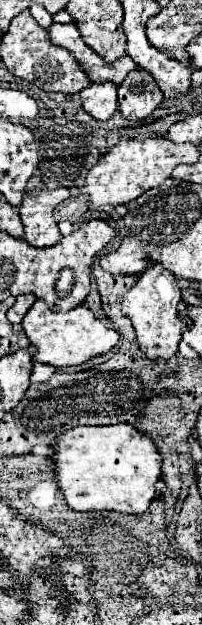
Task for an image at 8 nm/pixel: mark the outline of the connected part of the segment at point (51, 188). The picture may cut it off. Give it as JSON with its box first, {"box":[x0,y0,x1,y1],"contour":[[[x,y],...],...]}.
{"box":[19,177,69,247],"contour":[[[31,177],[23,203],[19,207],[21,221],[25,225],[25,241],[33,247],[57,245],[63,237],[53,219],[53,209],[69,199],[69,189],[47,177]]]}

